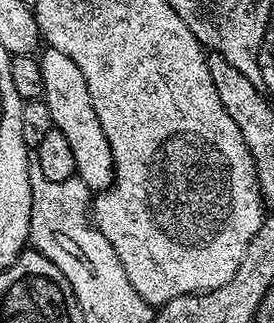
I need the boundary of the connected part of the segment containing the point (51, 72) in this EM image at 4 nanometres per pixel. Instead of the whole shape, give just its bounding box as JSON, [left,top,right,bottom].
[38,47,114,194]

